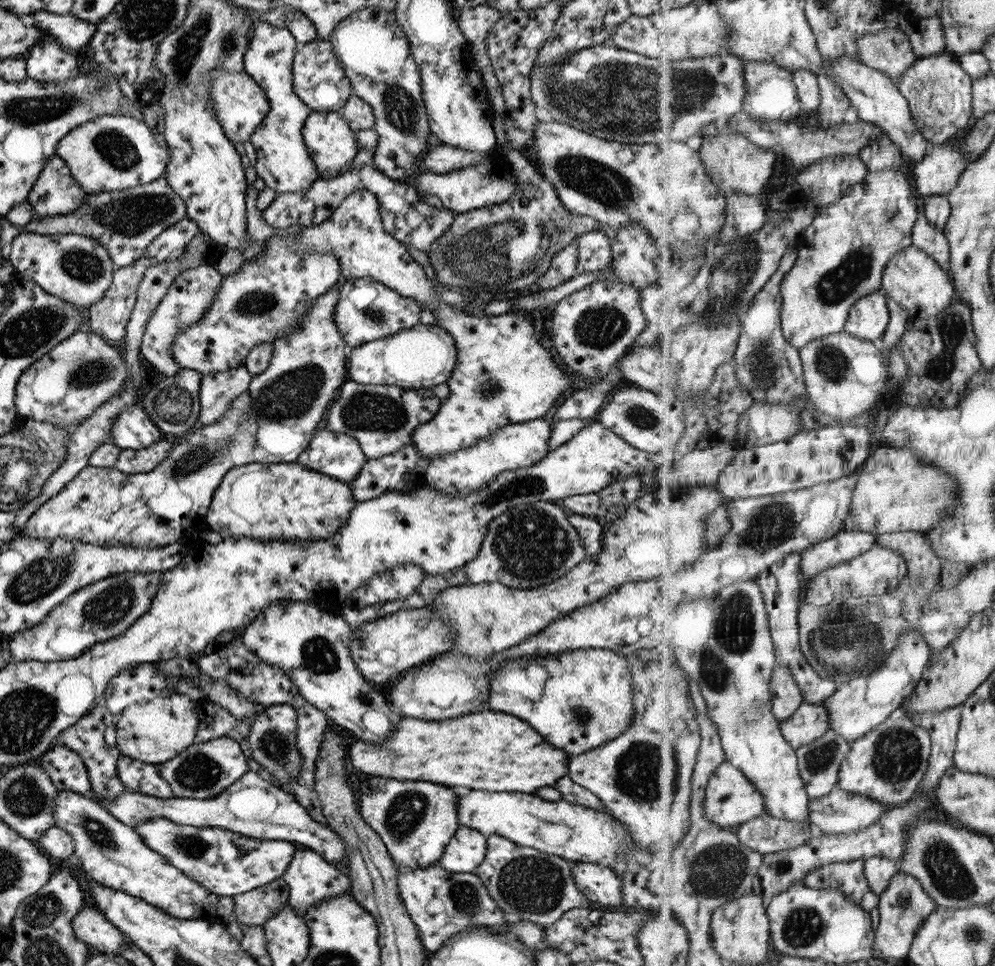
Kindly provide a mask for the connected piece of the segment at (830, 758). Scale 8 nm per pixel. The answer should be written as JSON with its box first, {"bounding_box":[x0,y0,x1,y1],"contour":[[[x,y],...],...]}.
{"bounding_box":[796,728,852,800],"contour":[[[831,728],[824,737],[796,749],[810,800],[823,798],[838,787],[843,761],[851,749],[852,743]]]}

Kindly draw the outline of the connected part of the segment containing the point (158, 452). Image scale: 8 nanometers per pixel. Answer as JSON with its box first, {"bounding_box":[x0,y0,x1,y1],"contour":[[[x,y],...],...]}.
{"bounding_box":[114,439,171,474],"contour":[[[160,439],[145,448],[121,449],[114,468],[125,474],[148,473],[169,456],[171,443]]]}

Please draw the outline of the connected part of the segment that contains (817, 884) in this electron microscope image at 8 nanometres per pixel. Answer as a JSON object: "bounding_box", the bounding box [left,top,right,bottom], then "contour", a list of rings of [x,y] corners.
{"bounding_box":[803,858,880,912],"contour":[[[863,858],[831,863],[809,873],[803,883],[809,888],[838,888],[870,912],[878,908],[880,896],[871,890],[864,868]]]}

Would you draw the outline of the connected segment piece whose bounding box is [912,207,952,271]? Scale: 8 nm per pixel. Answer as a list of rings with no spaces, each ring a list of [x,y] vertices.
[[[921,207],[920,215],[912,228],[913,242],[916,247],[929,253],[945,270],[950,270],[951,244],[944,229],[930,223]]]

